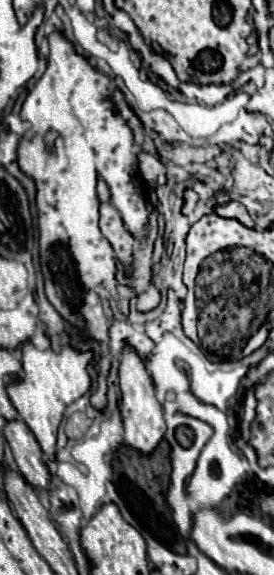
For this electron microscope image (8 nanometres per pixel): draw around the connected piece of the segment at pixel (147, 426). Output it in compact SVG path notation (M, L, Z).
M124 345L124 349L122 349L118 377L120 377L118 387L122 393L124 441L142 453L150 453L164 437L166 423L164 423L164 415L162 415L162 405L158 403L158 399L154 395L154 385L152 385L148 371L146 371L146 365L144 365L142 357L130 345Z

